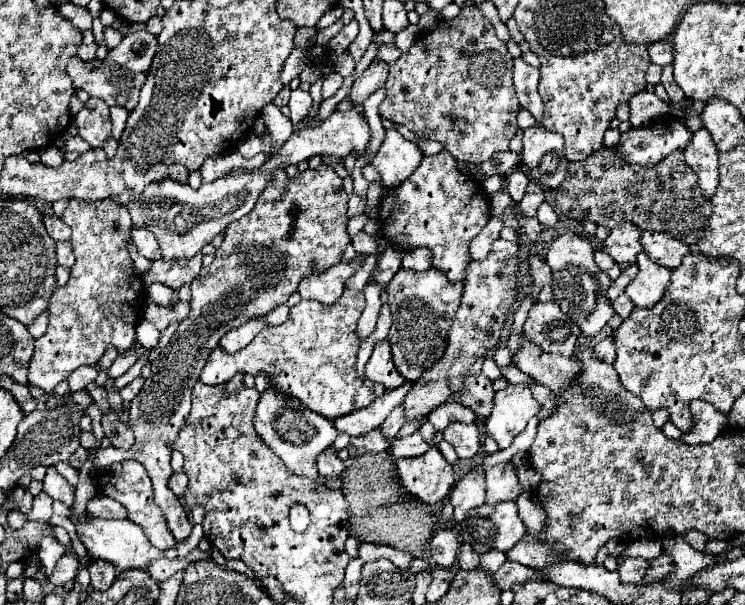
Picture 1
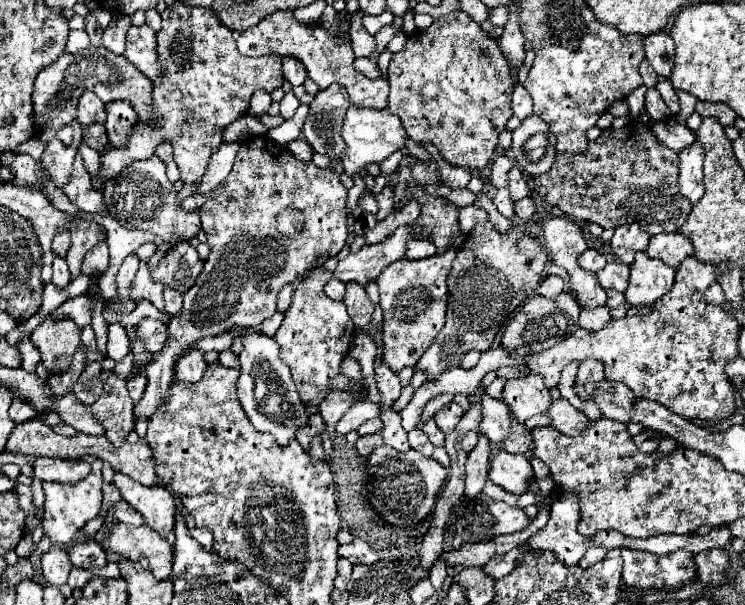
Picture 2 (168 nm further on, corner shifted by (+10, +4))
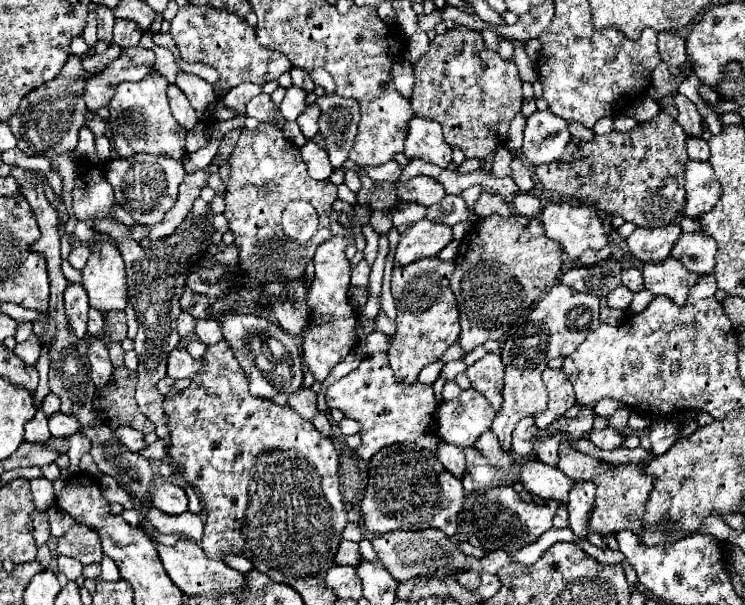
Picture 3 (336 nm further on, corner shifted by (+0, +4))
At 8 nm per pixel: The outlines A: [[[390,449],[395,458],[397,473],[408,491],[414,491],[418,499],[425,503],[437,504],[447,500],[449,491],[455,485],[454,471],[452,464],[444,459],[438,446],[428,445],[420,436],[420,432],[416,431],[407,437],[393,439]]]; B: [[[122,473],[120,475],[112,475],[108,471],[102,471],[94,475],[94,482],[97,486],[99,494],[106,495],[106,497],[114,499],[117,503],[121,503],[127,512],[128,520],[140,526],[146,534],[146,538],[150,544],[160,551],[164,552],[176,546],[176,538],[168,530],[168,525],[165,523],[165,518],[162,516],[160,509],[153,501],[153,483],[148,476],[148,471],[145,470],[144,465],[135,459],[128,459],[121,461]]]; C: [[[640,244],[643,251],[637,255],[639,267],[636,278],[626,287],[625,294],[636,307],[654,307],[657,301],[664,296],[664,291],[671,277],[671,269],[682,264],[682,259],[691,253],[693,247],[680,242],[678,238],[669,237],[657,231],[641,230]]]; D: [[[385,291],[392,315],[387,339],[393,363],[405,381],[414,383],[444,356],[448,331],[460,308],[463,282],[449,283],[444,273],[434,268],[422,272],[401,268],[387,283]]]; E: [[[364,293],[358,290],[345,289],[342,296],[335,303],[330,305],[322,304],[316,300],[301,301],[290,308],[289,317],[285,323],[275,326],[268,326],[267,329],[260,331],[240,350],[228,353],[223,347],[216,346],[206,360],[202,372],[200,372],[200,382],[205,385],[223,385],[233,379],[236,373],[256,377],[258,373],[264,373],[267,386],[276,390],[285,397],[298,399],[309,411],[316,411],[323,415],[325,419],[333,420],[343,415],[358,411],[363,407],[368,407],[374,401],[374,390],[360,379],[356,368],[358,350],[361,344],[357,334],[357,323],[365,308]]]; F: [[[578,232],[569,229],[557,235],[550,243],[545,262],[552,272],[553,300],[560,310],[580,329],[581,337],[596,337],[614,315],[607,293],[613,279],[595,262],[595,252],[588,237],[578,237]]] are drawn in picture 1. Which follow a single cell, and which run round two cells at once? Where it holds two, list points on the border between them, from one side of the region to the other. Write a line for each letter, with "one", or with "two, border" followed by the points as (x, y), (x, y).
A: two, border (431, 446), (418, 456), (395, 459)
B: one
C: two, border (643, 251), (651, 260), (670, 269)
D: one
E: one
F: one

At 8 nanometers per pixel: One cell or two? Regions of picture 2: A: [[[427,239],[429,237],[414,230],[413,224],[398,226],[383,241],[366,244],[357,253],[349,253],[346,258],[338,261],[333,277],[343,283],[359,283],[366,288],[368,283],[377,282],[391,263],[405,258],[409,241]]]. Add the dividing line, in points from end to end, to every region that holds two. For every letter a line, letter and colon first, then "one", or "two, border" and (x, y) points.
A: one

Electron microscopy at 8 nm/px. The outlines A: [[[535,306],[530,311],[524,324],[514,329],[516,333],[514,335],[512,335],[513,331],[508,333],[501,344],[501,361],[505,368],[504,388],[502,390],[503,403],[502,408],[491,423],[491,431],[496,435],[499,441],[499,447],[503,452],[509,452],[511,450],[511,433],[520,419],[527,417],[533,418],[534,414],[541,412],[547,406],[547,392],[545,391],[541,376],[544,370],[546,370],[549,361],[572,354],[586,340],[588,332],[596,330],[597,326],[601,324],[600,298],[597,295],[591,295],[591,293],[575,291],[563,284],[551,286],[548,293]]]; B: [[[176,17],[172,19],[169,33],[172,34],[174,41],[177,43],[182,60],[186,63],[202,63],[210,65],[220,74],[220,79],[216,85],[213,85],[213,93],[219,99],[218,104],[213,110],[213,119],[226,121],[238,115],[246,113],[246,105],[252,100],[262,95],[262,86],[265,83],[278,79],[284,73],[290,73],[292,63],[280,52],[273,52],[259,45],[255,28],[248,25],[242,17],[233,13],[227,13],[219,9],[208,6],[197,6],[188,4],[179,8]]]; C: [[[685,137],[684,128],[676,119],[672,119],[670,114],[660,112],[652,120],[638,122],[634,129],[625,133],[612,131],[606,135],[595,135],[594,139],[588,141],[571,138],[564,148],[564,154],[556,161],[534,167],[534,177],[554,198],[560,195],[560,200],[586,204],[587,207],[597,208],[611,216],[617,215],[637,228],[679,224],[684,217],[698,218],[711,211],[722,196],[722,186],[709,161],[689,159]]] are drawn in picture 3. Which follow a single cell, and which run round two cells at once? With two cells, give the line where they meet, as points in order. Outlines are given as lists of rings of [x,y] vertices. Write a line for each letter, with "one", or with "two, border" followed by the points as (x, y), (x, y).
A: one
B: two, border (261, 86), (244, 81), (234, 86), (219, 100)
C: two, border (688, 157), (684, 166), (684, 203), (680, 210), (685, 216)

